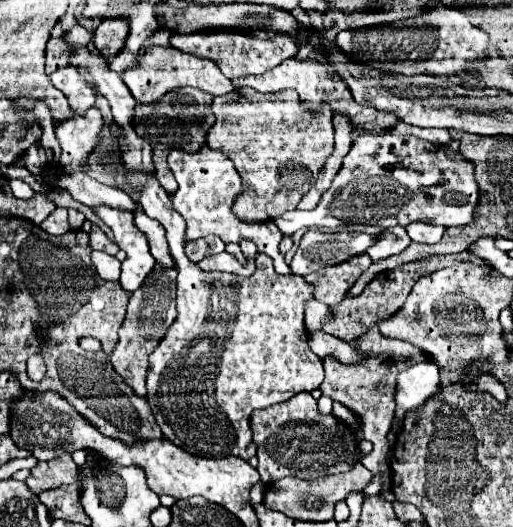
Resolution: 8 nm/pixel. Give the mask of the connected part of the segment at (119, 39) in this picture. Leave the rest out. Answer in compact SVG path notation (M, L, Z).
M105 18L93 34L93 44L105 60L111 60L125 42L127 36L127 22L121 18Z

